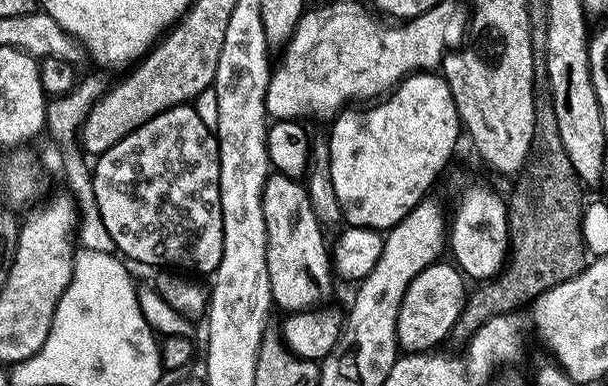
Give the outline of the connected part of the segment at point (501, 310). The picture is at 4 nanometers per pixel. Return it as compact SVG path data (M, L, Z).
M537 93L534 144L532 154L528 157L526 175L528 174L534 189L548 191L544 194L544 202L540 198L531 198L528 194L516 194L512 202L510 198L510 257L499 276L477 285L480 287L467 295L461 318L454 324L450 335L451 341L456 341L461 348L467 347L475 334L490 323L490 320L523 311L524 305L527 307L532 304L556 285L574 280L589 266L590 255L584 244L582 225L585 191L580 178L574 173L566 172L569 160L570 155L562 144L562 132L558 132L558 116L554 112L551 93Z

